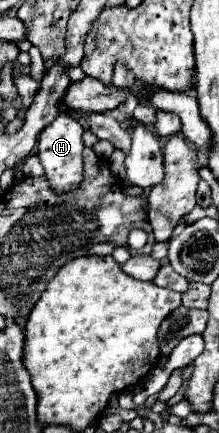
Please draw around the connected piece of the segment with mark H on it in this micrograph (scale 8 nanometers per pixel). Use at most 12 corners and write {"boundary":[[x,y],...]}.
{"boundary":[[60,113],[38,137],[54,191],[82,181],[82,125]]}

